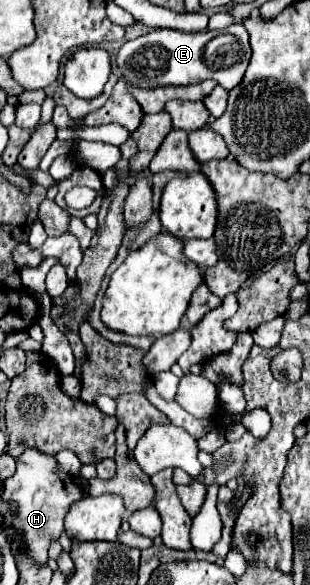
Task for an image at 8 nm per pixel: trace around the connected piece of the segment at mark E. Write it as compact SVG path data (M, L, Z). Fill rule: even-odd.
M231 24L223 30L209 30L199 34L179 32L179 30L153 30L145 36L139 36L135 40L129 40L121 46L117 64L119 72L127 82L135 82L135 86L167 86L167 84L195 84L207 78L217 80L225 90L235 88L249 64L251 58L251 46L249 46L249 34L243 24ZM223 32L229 32L229 36L235 38L235 44L229 44L229 50L225 54L215 54L207 58L207 44L221 36Z

